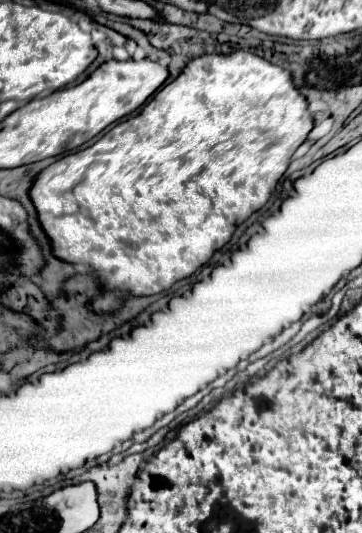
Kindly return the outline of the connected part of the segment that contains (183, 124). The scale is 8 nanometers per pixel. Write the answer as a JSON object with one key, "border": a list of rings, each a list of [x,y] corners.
{"border":[[[233,52],[233,54],[205,54],[195,60],[191,60],[185,70],[175,78],[171,84],[167,84],[161,92],[153,96],[153,100],[129,120],[113,126],[107,134],[103,134],[95,144],[81,148],[73,154],[67,154],[47,166],[35,180],[35,184],[29,190],[29,196],[37,208],[39,220],[47,236],[51,238],[53,254],[65,262],[73,264],[91,264],[95,268],[95,274],[107,282],[107,286],[115,286],[115,290],[127,290],[137,296],[151,296],[159,294],[171,284],[175,284],[181,278],[191,276],[201,264],[205,264],[215,250],[225,246],[235,232],[237,224],[245,222],[255,210],[259,210],[271,196],[271,190],[277,186],[281,176],[285,174],[293,152],[305,142],[307,134],[313,128],[313,118],[307,110],[305,96],[293,86],[293,76],[289,70],[283,70],[281,66],[275,66],[255,54],[249,52]]]}

